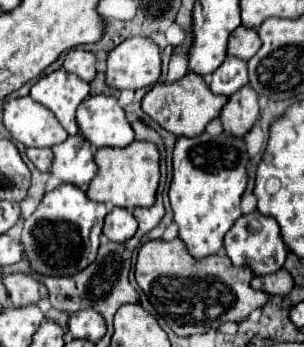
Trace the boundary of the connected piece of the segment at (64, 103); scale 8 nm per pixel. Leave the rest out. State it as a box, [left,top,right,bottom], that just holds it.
[30,69,90,135]

